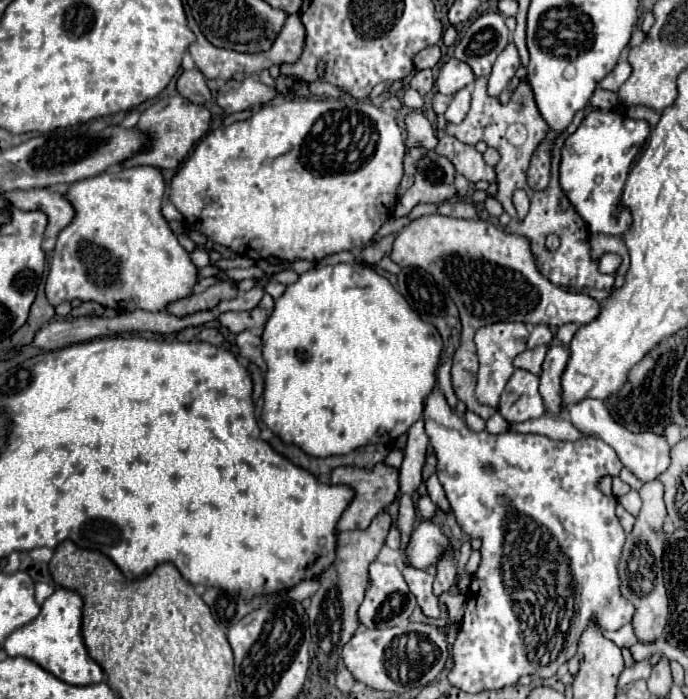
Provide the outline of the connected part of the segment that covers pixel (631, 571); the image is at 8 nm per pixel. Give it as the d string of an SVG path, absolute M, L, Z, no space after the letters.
M659 480L647 482L639 490L643 498L641 514L635 520L633 530L627 534L623 554L619 560L619 578L621 578L621 594L635 606L633 614L633 632L643 642L657 642L665 634L667 616L669 616L669 596L663 580L663 548L665 548L665 504L663 504L663 486Z

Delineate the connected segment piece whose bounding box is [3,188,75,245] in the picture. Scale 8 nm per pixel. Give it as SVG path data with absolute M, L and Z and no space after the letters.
M49 188L13 190L13 192L5 192L3 196L5 196L7 200L11 200L11 204L13 204L13 206L17 206L19 210L41 210L47 214L47 218L49 218L49 224L47 224L47 230L44 232L44 240L45 238L53 238L53 240L55 240L55 245L59 232L61 232L65 226L69 226L69 224L71 224L71 220L75 218L75 208L73 208L73 204L71 204L71 202L65 198L65 194L61 194L61 192L55 192L55 190L49 190Z

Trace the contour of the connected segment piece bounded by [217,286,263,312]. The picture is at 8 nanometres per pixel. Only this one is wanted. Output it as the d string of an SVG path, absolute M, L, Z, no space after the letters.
M255 286L255 288L247 290L247 292L241 292L241 294L243 294L243 296L237 296L237 298L233 298L233 300L219 302L217 310L219 310L219 312L231 312L231 310L253 310L253 308L259 304L261 296L263 296L263 288Z

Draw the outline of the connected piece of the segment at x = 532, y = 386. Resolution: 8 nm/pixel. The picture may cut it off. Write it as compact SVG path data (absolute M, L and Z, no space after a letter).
M515 370L501 394L497 412L511 424L543 416L545 408L537 388L539 376L527 370Z

